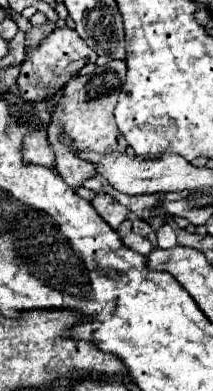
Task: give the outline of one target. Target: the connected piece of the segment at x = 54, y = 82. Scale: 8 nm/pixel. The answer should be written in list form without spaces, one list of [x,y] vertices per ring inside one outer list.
[[[64,26],[64,28],[56,28],[50,36],[46,36],[40,46],[32,52],[28,52],[26,60],[20,66],[20,76],[16,80],[18,86],[18,94],[26,100],[26,102],[42,102],[46,98],[50,98],[52,94],[56,94],[58,90],[64,88],[64,84],[74,78],[78,74],[78,70],[82,66],[86,66],[88,62],[96,62],[96,52],[78,36],[76,30]]]

